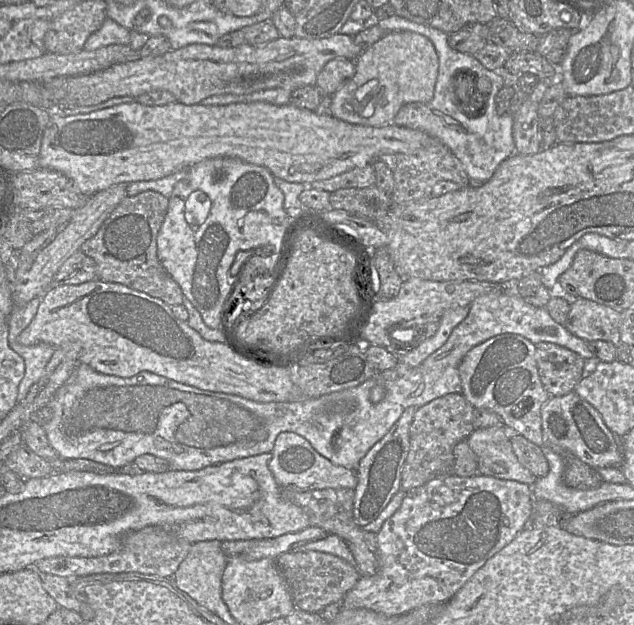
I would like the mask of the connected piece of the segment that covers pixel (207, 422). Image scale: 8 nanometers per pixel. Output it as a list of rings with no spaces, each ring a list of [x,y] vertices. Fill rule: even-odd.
[[[507,286],[504,291],[497,291],[497,292],[481,295],[477,297],[469,305],[469,307],[470,307],[469,313],[467,317],[453,329],[452,333],[450,334],[445,344],[442,347],[440,347],[438,350],[433,352],[431,355],[429,355],[419,366],[409,367],[404,364],[398,363],[393,369],[385,370],[383,372],[378,372],[375,377],[361,383],[358,386],[325,394],[316,398],[303,398],[297,401],[256,402],[238,395],[202,390],[200,388],[190,386],[181,382],[177,382],[172,379],[166,378],[164,376],[160,376],[158,374],[149,371],[142,371],[132,377],[124,378],[124,377],[118,377],[114,375],[103,374],[101,372],[94,370],[87,364],[79,362],[76,365],[75,369],[73,370],[73,373],[70,379],[68,380],[68,382],[64,384],[57,391],[56,395],[50,401],[49,405],[52,410],[52,417],[47,422],[45,422],[43,428],[46,431],[49,443],[54,448],[54,450],[58,453],[60,460],[69,460],[69,459],[93,460],[95,462],[99,462],[111,466],[117,471],[125,474],[139,474],[144,472],[134,462],[134,460],[138,456],[141,456],[143,454],[152,454],[156,457],[165,459],[170,465],[170,470],[192,471],[192,470],[199,470],[208,466],[221,464],[234,459],[246,458],[262,453],[271,453],[275,444],[275,440],[281,432],[294,432],[299,434],[300,436],[305,438],[320,455],[327,458],[332,463],[342,467],[356,470],[360,460],[379,440],[381,440],[388,433],[388,431],[399,420],[399,418],[402,416],[402,414],[406,409],[408,409],[409,407],[424,406],[427,403],[431,402],[432,400],[445,396],[447,394],[461,393],[462,385],[461,385],[461,379],[459,375],[459,366],[463,358],[473,347],[485,342],[486,340],[492,337],[501,334],[507,334],[507,333],[517,334],[528,339],[534,345],[540,342],[550,342],[568,348],[576,352],[577,354],[579,354],[584,359],[589,359],[594,356],[585,340],[573,335],[565,328],[565,326],[555,322],[545,307],[538,308],[527,303],[524,298],[522,298],[512,290],[512,286]],[[378,383],[383,385],[385,389],[385,396],[382,401],[373,404],[370,401],[370,391]]]

